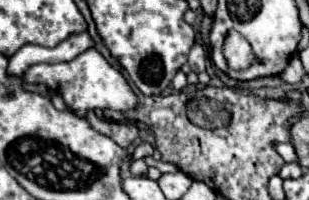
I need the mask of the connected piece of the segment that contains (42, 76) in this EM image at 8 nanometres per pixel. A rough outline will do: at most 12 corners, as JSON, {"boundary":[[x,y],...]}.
{"boundary":[[99,51],[31,65],[23,81],[57,91],[67,109],[131,111],[137,95]]}

